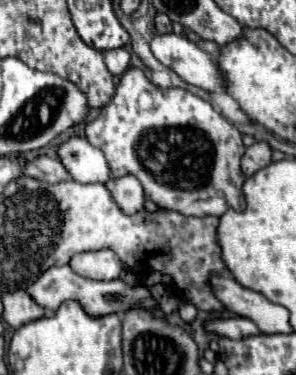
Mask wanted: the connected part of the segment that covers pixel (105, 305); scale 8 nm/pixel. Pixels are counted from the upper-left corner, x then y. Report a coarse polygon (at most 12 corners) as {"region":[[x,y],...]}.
{"region":[[53,266],[27,292],[47,308],[77,300],[105,316],[155,308],[145,286],[97,282]]}

